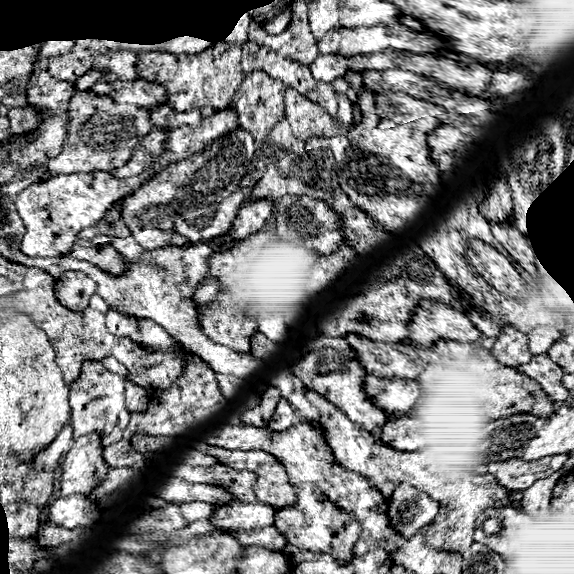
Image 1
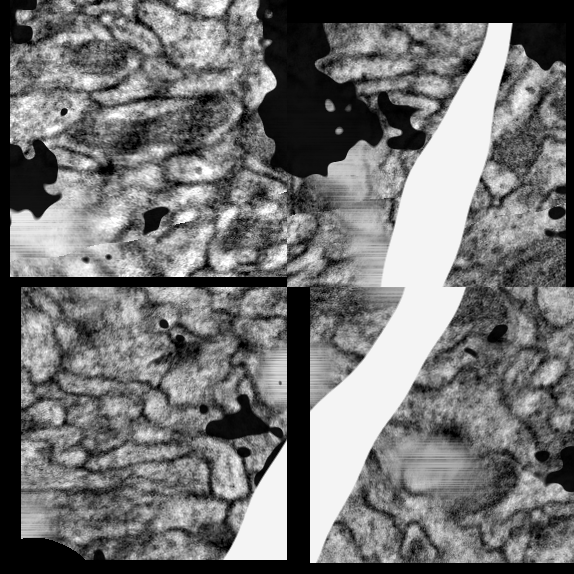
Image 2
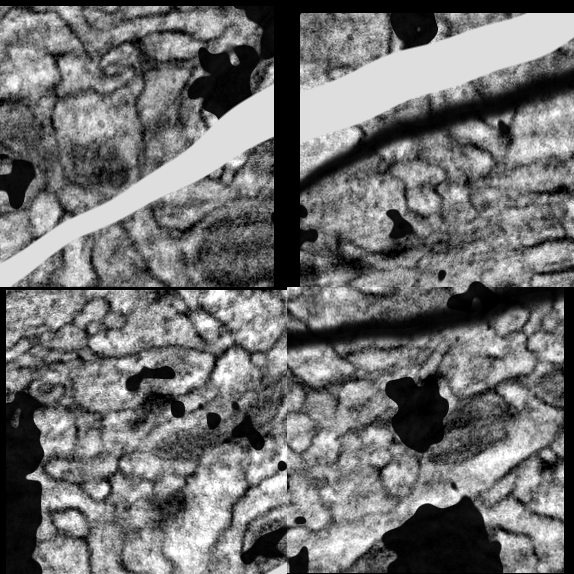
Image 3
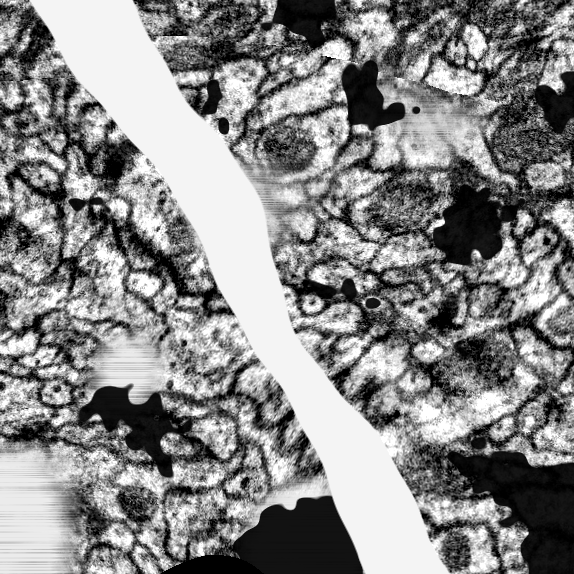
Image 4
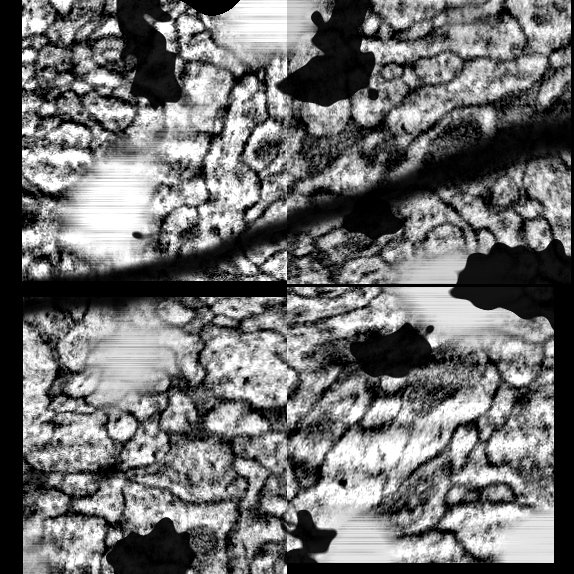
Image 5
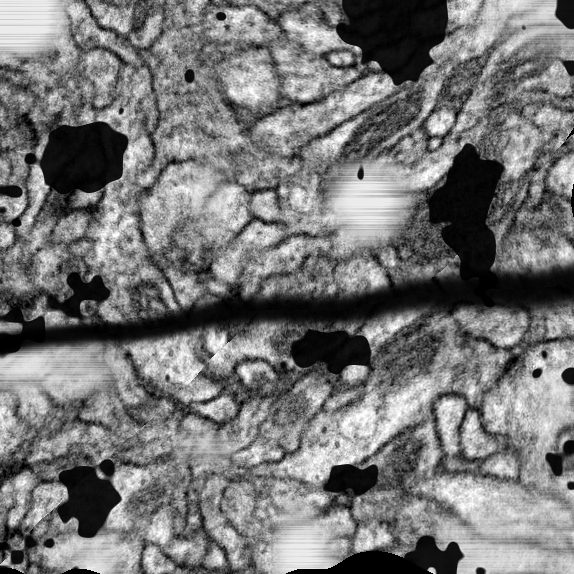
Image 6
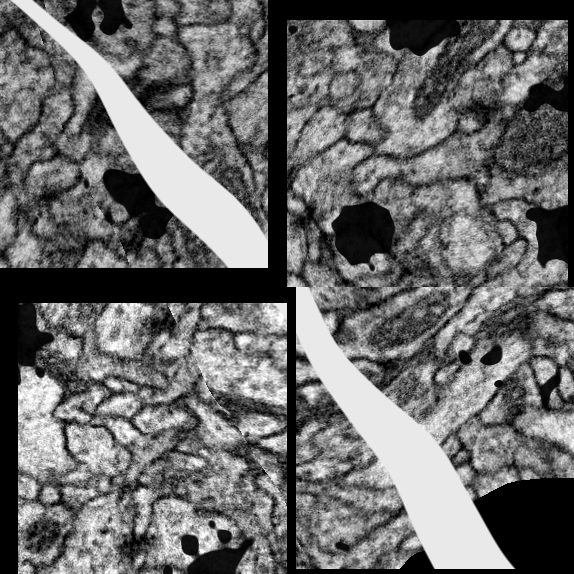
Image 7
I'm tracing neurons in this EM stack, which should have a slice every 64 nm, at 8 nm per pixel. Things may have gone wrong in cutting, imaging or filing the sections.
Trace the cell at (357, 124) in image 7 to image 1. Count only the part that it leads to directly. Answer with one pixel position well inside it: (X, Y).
(319, 225)

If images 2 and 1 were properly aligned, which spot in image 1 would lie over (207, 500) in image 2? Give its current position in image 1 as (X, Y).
(252, 504)

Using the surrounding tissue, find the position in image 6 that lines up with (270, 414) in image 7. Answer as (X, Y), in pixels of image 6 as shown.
(211, 375)

